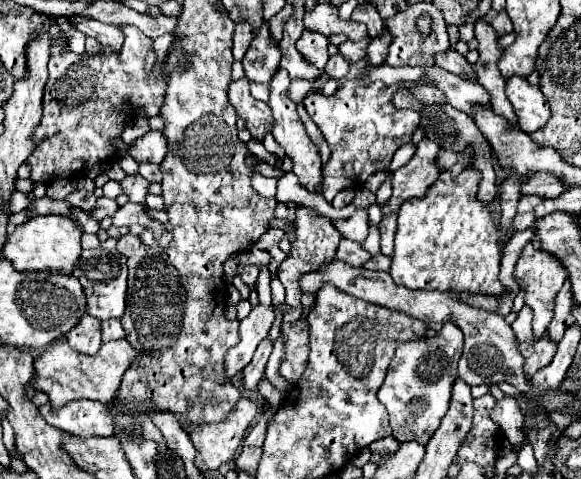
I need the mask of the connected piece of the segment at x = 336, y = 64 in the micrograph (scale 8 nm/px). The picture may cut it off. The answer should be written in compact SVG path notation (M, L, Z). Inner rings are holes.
M341 54L331 56L329 62L327 62L327 66L325 66L325 74L329 74L329 80L335 80L335 82L343 80L345 74L347 74L347 70L349 70L349 62Z

